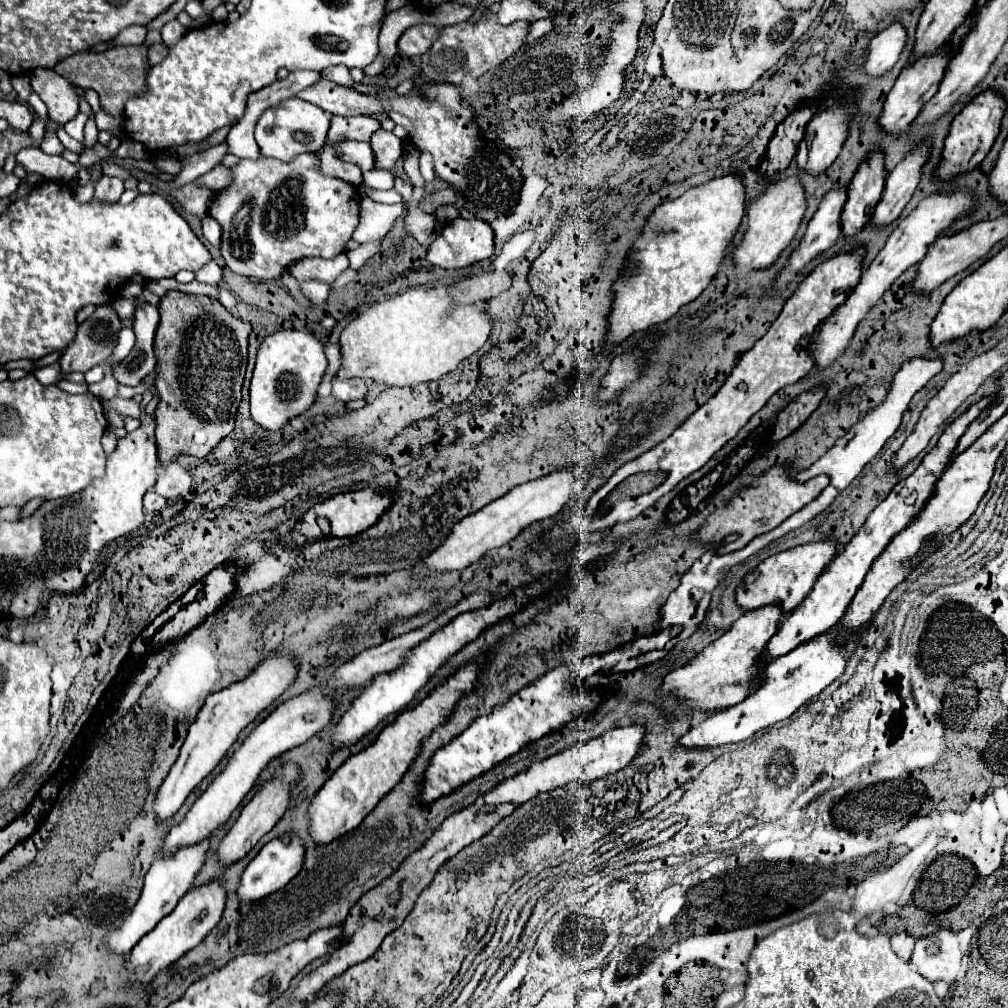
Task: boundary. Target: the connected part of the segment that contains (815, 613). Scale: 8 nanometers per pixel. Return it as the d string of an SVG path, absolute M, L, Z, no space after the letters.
M989 396L983 398L979 404L971 406L965 414L961 414L953 424L949 424L945 428L945 432L941 434L939 442L935 444L935 448L931 448L925 458L921 460L921 464L917 466L917 470L907 476L905 480L901 480L893 492L867 516L865 524L859 528L859 532L851 538L851 542L833 558L833 562L829 562L829 566L821 572L821 576L817 578L813 590L805 596L805 602L801 602L797 606L797 610L793 610L793 614L787 614L785 620L779 622L779 628L775 632L775 636L769 640L769 646L765 648L765 652L759 656L761 662L771 662L773 658L785 656L791 650L795 650L799 644L805 644L817 636L827 634L835 624L839 624L841 616L845 614L849 602L853 600L857 588L861 586L861 582L865 580L865 574L869 572L871 564L875 562L877 554L881 554L881 550L885 550L885 546L891 542L893 534L897 534L897 530L903 530L909 522L913 522L913 518L917 516L917 510L921 510L921 506L925 504L925 498L929 498L929 494L933 494L933 486L937 484L937 478L943 474L943 470L949 464L949 458L961 438L961 434L967 430L967 426L977 418L977 414L989 404Z

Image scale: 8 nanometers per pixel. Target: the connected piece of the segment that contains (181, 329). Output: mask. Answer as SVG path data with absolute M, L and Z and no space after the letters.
M167 292L159 302L159 314L161 320L155 334L155 390L159 394L159 406L155 410L155 440L161 464L167 464L181 454L205 458L235 428L235 412L241 402L241 386L247 368L247 338L251 324L231 316L215 298L183 292Z

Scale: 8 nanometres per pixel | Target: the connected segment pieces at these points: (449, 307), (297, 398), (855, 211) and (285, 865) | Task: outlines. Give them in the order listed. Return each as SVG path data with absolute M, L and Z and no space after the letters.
M449 286L435 288L409 288L403 294L389 296L383 302L365 306L363 312L345 326L341 332L341 368L337 378L371 378L373 382L385 382L389 386L413 386L431 382L443 374L455 370L461 360L477 352L489 338L491 324L485 314L485 306L455 306L449 296Z
M279 330L267 336L257 352L251 378L251 416L265 430L281 430L291 418L303 414L313 402L327 370L323 344L307 330Z
M875 150L861 162L853 182L849 184L849 200L841 214L845 236L857 234L869 222L877 202L881 200L885 178L885 154Z
M291 836L289 844L283 844L281 838L273 838L269 844L265 844L261 848L261 852L245 868L241 882L239 882L239 888L237 888L239 900L251 902L257 898L265 898L271 892L277 892L281 886L285 886L301 870L303 860L305 860L305 846L297 836Z

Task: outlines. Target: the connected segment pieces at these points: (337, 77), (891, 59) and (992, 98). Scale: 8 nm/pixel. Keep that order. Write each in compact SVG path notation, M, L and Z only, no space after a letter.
M345 66L325 68L325 70L321 72L321 76L323 76L323 78L329 78L329 80L335 82L335 84L343 84L343 86L351 86L351 84L353 84L353 78L351 78L351 74L349 74L349 68L345 68Z
M895 20L889 28L879 32L871 40L867 50L867 60L865 60L867 74L877 78L887 70L891 70L899 60L899 54L903 52L905 42L907 42L907 30L899 20Z
M985 90L977 94L971 102L965 104L965 108L953 118L951 122L951 132L945 138L945 150L943 150L943 160L937 166L937 178L941 180L951 180L953 176L961 172L973 170L985 154L991 150L999 128L1001 128L1001 118L1005 114L1005 98L997 90Z

